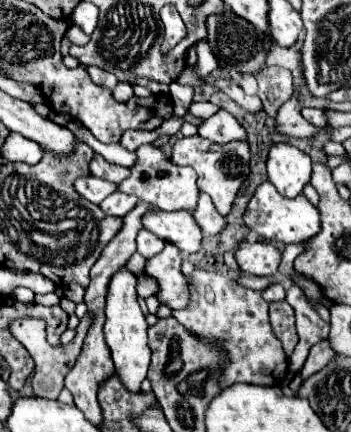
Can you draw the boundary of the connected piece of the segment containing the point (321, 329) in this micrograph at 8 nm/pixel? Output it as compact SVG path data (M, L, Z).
M292 285L286 293L288 297L288 303L294 307L296 311L296 329L298 329L298 335L300 335L300 341L290 357L290 365L288 365L288 371L290 373L298 373L308 357L308 351L312 345L316 345L318 341L324 341L328 339L328 333L330 333L330 325L316 313L316 309L308 303L308 299L304 297L304 293Z

